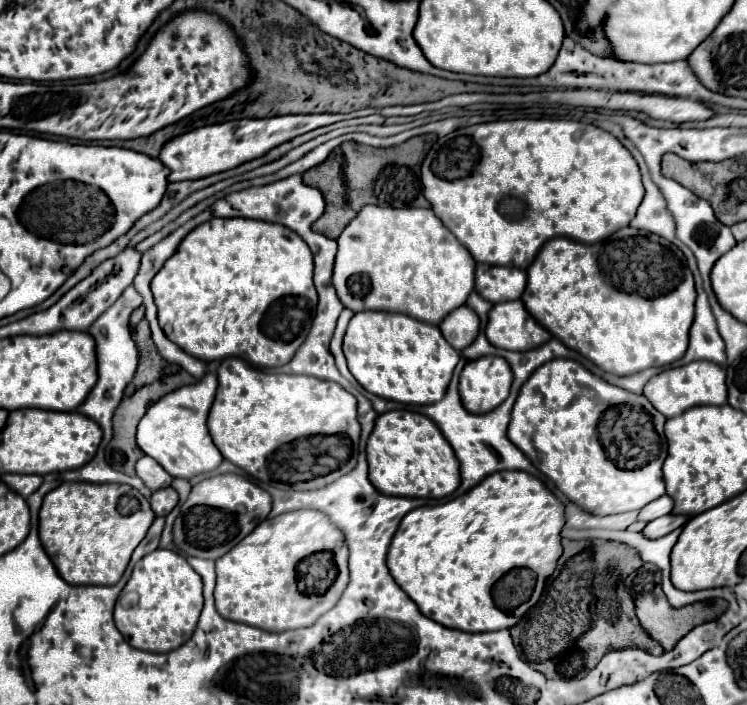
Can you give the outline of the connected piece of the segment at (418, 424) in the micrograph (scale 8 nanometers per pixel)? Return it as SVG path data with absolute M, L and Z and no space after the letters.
M409 410L385 412L367 440L369 480L381 494L441 500L459 486L459 462L441 430L423 414Z

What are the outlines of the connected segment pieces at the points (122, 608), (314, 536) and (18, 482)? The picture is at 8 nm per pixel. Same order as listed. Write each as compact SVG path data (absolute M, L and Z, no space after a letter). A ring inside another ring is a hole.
M153 550L143 556L115 604L115 626L123 638L137 650L171 652L185 644L199 620L203 608L203 582L183 556L173 550Z
M297 510L259 524L231 552L215 562L215 608L223 618L269 632L311 626L341 598L347 580L339 580L339 562L347 562L341 530L317 510ZM335 584L335 590L327 590Z
M3 474L1 482L7 484L13 492L19 492L23 498L27 498L41 486L43 478L37 474Z

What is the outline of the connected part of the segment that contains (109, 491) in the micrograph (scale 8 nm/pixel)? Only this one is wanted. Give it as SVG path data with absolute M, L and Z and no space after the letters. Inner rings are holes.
M65 482L53 492L49 492L43 500L41 512L39 512L39 538L43 544L43 550L47 552L49 560L57 568L59 576L67 584L99 584L99 586L111 586L121 576L123 570L135 550L135 546L145 538L149 526L153 524L155 514L149 506L149 500L141 496L135 488L125 484L89 484L89 482ZM123 496L129 496L129 510L121 510L119 502Z

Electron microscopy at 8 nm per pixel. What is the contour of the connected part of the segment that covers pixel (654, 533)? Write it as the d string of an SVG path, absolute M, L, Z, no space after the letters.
M675 514L661 516L661 518L657 518L657 520L653 520L653 522L649 522L649 524L645 526L643 536L649 538L649 540L663 538L663 536L667 536L669 532L673 532L675 528L683 526L687 520L689 520L689 518L685 518L685 516L675 516Z

